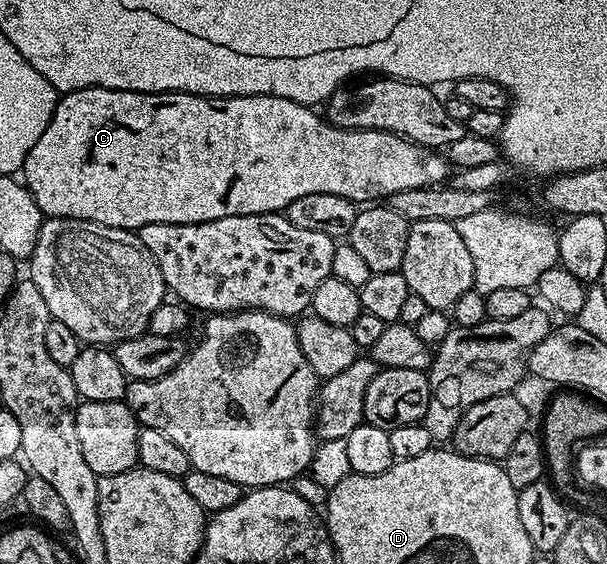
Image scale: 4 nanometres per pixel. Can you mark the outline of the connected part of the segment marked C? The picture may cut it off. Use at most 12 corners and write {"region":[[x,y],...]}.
{"region":[[271,94],[59,97],[21,173],[123,232],[447,181]]}

